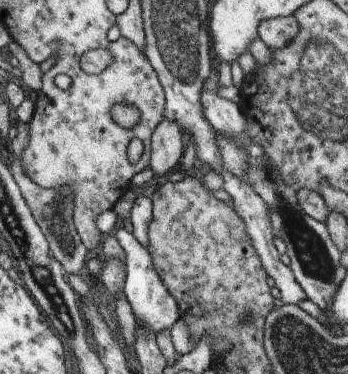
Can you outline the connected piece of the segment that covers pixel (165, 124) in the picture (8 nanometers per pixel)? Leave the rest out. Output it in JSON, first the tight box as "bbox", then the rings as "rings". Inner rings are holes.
{"bbox":[148,119,186,176],"rings":[[[163,119],[151,135],[151,155],[148,164],[156,175],[162,176],[178,167],[184,150],[186,136],[173,121]]]}

